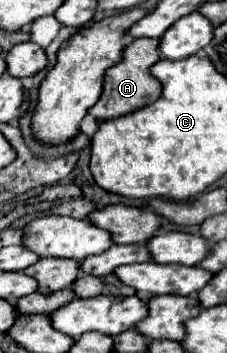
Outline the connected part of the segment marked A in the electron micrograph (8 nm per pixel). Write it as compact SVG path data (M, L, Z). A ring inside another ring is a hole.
M133 39L129 45L125 45L121 53L121 61L117 65L111 65L105 71L105 83L103 83L103 93L99 101L89 109L89 113L97 121L105 119L117 119L123 115L129 115L137 109L143 109L145 105L151 105L153 101L159 99L161 85L157 79L151 77L149 67L159 61L159 51L157 51L159 41L157 39Z

